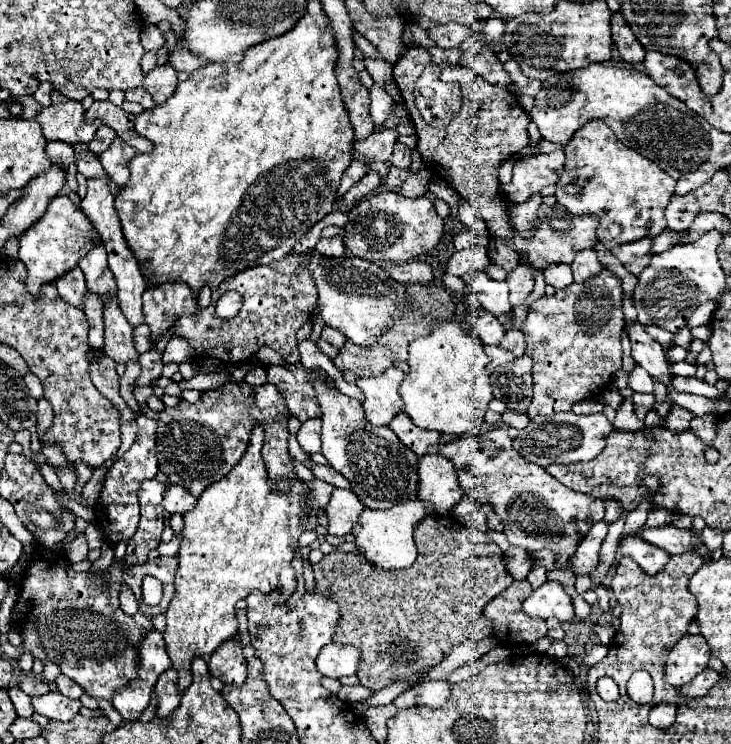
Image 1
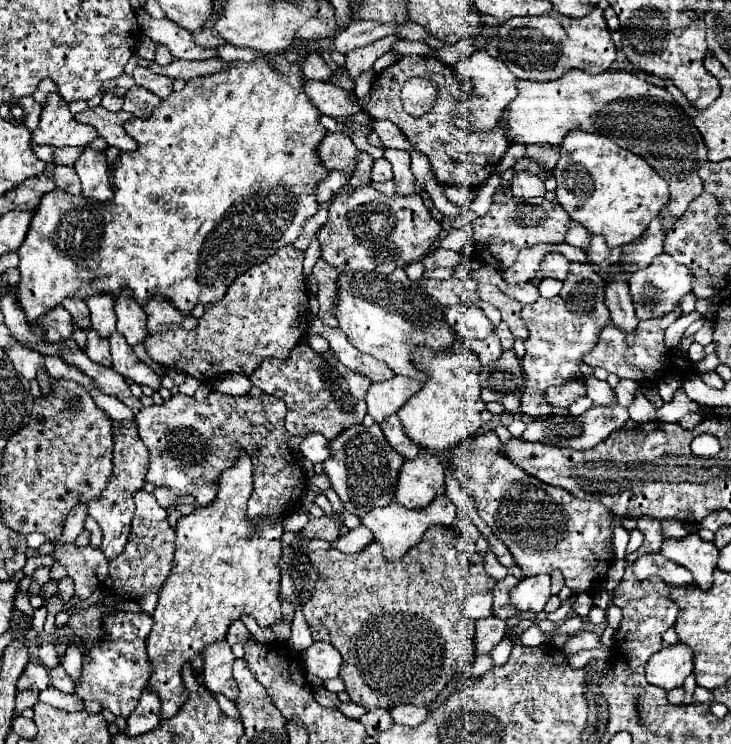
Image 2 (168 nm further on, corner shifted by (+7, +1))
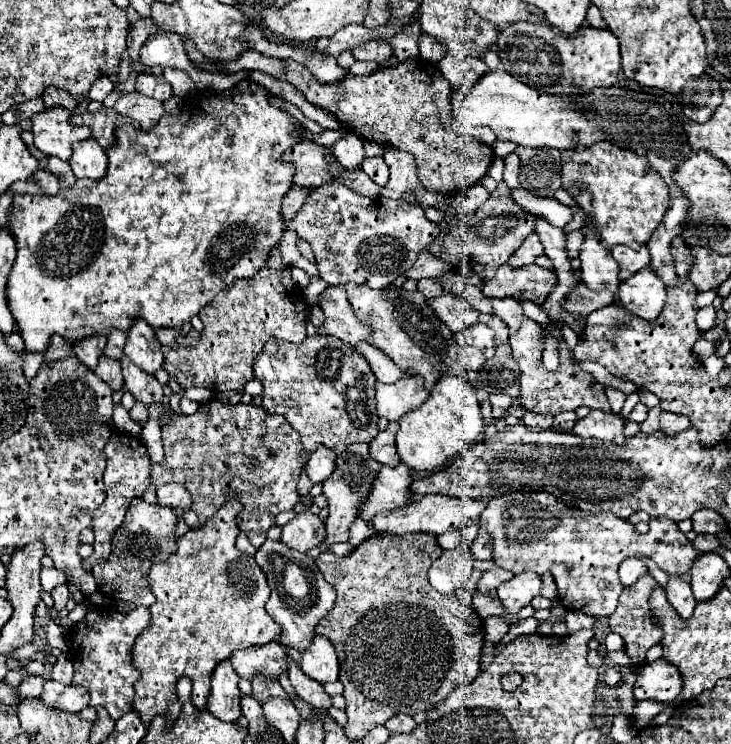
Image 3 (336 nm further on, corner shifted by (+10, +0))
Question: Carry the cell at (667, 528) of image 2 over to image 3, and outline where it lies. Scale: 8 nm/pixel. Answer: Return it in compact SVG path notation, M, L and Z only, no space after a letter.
M506 491L502 495L490 497L486 501L486 509L480 515L480 527L490 533L494 539L494 563L502 569L508 569L512 573L524 573L534 571L542 575L544 571L550 571L554 575L554 581L558 585L560 601L564 601L564 607L578 609L582 613L588 613L592 617L608 617L614 613L618 605L618 595L622 591L622 583L618 579L618 567L626 557L650 557L658 567L666 573L686 573L698 555L696 547L688 541L688 537L678 529L678 523L670 519L652 519L650 531L646 535L638 535L634 525L630 525L624 519L618 519L612 513L586 513L574 507L568 507L560 499L556 499L552 493L546 491Z

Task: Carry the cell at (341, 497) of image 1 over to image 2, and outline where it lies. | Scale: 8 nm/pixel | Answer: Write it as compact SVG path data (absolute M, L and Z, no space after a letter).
M329 516L309 518L309 522L301 528L301 536L303 536L305 540L313 540L313 538L321 538L321 540L337 540L341 524L343 524L341 516L339 516L339 522L331 520Z

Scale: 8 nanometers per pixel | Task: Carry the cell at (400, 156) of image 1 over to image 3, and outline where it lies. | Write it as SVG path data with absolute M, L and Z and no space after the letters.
M386 147L384 161L390 167L390 181L382 187L384 197L400 199L404 193L410 193L422 207L442 209L446 205L446 201L448 201L446 195L430 193L420 183L420 179L416 175L416 163L410 153L400 151L396 147Z

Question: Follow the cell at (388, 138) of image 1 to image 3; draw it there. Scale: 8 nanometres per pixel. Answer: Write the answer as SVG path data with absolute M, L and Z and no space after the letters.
M308 139L290 147L284 153L284 159L294 163L294 167L296 167L294 185L316 189L318 185L334 183L336 179L330 173L330 163L328 163L330 151L332 151L330 147L318 145L318 143L308 141Z

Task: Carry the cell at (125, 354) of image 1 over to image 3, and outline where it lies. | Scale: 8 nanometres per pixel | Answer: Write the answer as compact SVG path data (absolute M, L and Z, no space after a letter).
M126 355L120 359L122 363L122 371L124 371L124 383L126 389L142 403L152 405L154 401L162 401L164 393L162 393L162 385L158 383L158 379L146 371L142 371L140 367L136 367Z

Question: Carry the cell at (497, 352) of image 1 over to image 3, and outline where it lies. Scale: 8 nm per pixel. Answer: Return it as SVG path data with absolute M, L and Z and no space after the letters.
M478 323L478 325L474 325L474 329L466 329L466 331L458 333L456 341L464 343L464 345L480 347L486 360L492 359L495 355L494 331L484 323Z

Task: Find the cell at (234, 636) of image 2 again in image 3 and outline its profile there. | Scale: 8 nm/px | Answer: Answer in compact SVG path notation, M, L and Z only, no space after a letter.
M276 642L266 645L252 645L246 649L234 649L230 663L240 673L240 677L250 679L254 673L266 673L266 677L278 677L288 669L286 658L288 653Z

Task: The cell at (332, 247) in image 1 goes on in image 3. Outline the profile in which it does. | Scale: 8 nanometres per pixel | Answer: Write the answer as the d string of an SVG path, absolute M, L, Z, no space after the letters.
M342 285L326 287L320 295L318 305L326 317L326 321L318 327L320 335L334 335L348 345L368 341L370 329L366 329L366 325L362 325L354 317L354 311L346 299L346 291Z

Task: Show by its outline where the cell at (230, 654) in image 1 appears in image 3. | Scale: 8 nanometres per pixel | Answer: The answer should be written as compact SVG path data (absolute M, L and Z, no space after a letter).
M220 661L212 673L212 687L206 709L222 721L236 721L242 717L240 711L240 689L238 673L232 669L230 661Z

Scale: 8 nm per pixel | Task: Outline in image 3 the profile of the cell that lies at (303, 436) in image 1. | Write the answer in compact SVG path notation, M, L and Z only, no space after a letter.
M318 445L306 463L306 473L312 479L312 483L322 483L332 471L334 471L334 461L336 461L336 453L326 449L324 445Z

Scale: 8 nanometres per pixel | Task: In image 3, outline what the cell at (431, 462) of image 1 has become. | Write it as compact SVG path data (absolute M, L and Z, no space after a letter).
M400 463L398 467L384 465L370 493L370 501L366 503L366 507L362 507L360 517L370 521L380 511L394 511L394 509L404 509L406 505L410 505L412 481L414 481L412 471L404 463Z

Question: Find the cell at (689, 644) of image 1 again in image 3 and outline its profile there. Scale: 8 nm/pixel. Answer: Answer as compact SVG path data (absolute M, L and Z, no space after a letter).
M656 659L638 669L634 683L636 699L656 699L662 703L674 701L682 691L682 675L670 661Z

